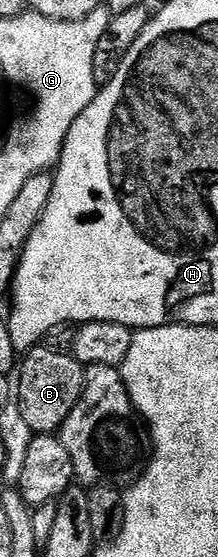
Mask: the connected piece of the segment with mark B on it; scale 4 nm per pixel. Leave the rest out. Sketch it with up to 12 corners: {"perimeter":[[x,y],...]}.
{"perimeter":[[46,344],[17,367],[16,410],[34,434],[61,431],[82,394],[77,358]]}

